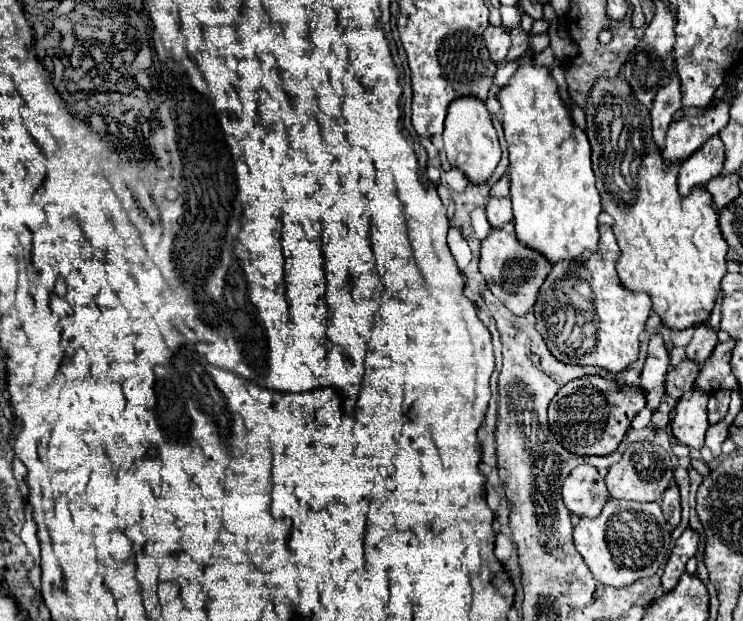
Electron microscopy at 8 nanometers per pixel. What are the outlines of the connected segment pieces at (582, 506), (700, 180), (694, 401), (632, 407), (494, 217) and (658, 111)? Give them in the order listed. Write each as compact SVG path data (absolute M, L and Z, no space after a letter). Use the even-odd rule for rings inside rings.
M577 466L563 484L563 502L579 518L597 518L611 500L609 490L593 466Z
M719 136L709 138L699 152L687 158L685 164L679 168L679 194L687 196L693 188L703 188L711 178L717 178L723 170L725 154L723 142Z
M695 390L689 398L681 398L677 402L677 414L671 420L671 432L673 436L695 450L701 450L705 446L705 432L709 428L707 418L707 400L709 394Z
M587 376L587 378L577 378L569 384L565 384L555 398L549 404L549 430L553 434L565 436L567 434L567 450L579 456L609 456L617 450L621 444L625 432L629 430L631 420L645 408L645 396L637 386L623 386L619 388L615 382L609 382L599 376Z
M489 198L487 200L487 220L489 220L491 228L495 228L495 230L499 230L499 226L513 222L511 200L509 198Z
M673 74L671 82L659 90L653 108L651 108L651 120L653 120L653 140L659 144L659 150L663 150L665 132L671 124L673 114L681 108L681 90L679 90L679 76Z

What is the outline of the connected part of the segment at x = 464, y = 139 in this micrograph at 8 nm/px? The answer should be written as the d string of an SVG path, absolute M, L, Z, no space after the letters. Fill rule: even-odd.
M457 98L451 102L445 118L445 154L453 168L459 168L467 180L475 186L483 186L489 182L491 174L495 172L499 160L501 160L501 148L497 140L497 132L491 124L491 114L487 112L485 103L475 98Z

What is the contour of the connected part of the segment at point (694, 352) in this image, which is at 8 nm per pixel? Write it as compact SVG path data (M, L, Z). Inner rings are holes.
M709 324L697 326L697 330L687 346L687 360L703 364L711 356L715 344L717 344L717 332L711 330Z

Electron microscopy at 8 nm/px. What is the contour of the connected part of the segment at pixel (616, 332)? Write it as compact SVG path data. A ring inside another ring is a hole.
M599 224L599 234L599 250L595 254L581 256L573 264L563 262L551 268L533 306L537 318L535 328L559 362L599 366L617 374L637 360L641 332L645 332L645 322L651 312L651 300L647 294L629 292L619 284L615 270L619 246L613 230L607 224ZM585 264L589 272L583 272Z

